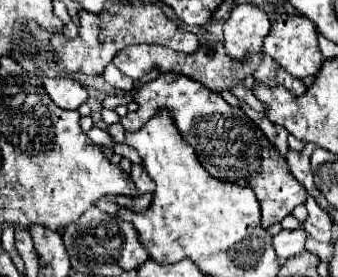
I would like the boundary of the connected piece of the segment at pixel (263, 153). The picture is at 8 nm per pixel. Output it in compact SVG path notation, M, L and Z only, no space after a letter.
M160 74L156 80L136 88L134 102L138 104L138 110L120 118L126 132L138 132L160 110L168 110L178 132L194 148L196 158L212 178L254 190L262 208L262 228L280 222L284 216L292 214L298 204L304 204L308 196L306 188L290 174L286 158L270 146L262 130L240 108L224 102L220 94L210 92L192 78Z

